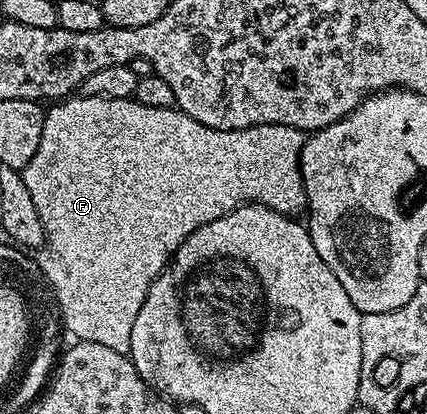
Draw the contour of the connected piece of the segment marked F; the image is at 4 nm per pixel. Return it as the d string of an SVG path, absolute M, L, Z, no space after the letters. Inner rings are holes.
M77 94L54 103L45 114L43 138L39 138L39 150L35 150L35 158L31 158L31 162L27 162L27 166L20 169L20 173L27 191L31 194L31 199L35 202L35 210L39 210L41 228L45 231L44 243L47 248L49 244L49 252L53 255L53 260L40 261L40 269L48 286L50 284L54 294L57 295L56 307L59 309L60 323L64 331L66 333L69 331L77 340L99 342L99 346L128 353L131 346L131 326L135 326L135 314L139 314L139 306L143 306L143 298L147 298L147 290L151 290L151 282L159 278L159 274L167 267L175 250L179 250L181 243L192 232L199 230L199 226L207 226L207 222L223 218L223 214L227 214L240 204L261 204L265 208L286 214L297 214L300 208L302 211L306 207L305 188L301 184L301 148L306 139L306 133L300 128L282 124L264 124L243 130L215 130L203 126L203 122L195 122L195 118L191 118L176 106L167 110L155 110L151 106L143 106L132 98L112 100L106 96Z

